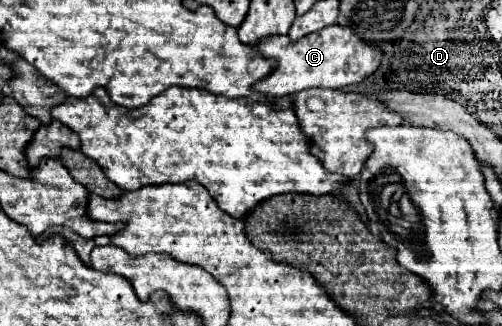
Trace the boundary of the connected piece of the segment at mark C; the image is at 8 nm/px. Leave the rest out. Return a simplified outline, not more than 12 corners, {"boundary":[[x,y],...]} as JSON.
{"boundary":[[340,25],[256,47],[278,67],[272,97],[342,89],[376,73],[382,49]]}

